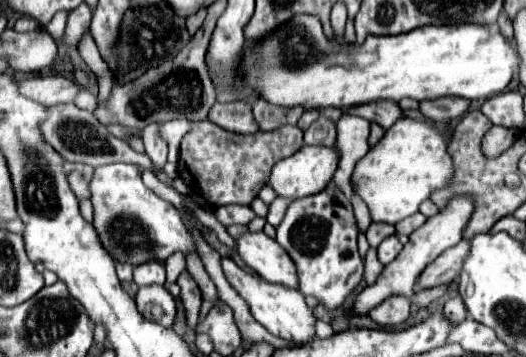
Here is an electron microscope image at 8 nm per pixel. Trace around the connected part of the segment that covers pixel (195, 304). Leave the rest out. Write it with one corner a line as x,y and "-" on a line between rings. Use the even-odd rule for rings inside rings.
183,270
177,278
177,284
181,288
181,302
187,310
187,320
189,320
189,326
195,328
197,326
197,316
199,316
199,308
201,308
201,292
199,292
199,286
197,282
193,280
193,276

